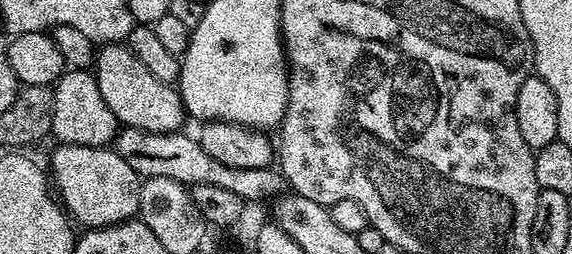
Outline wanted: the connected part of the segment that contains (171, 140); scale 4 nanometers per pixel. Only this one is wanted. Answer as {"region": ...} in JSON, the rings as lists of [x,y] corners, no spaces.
{"region":[[[126,126],[118,129],[115,139],[115,149],[142,179],[155,176],[167,176],[177,182],[182,182],[190,188],[199,184],[216,184],[218,188],[227,188],[235,192],[235,196],[244,198],[246,203],[261,202],[264,198],[276,199],[287,190],[285,177],[280,169],[264,166],[263,168],[231,168],[231,164],[223,164],[203,152],[200,141],[196,137],[188,138],[185,132],[176,134],[160,134],[147,132],[139,128]]]}

